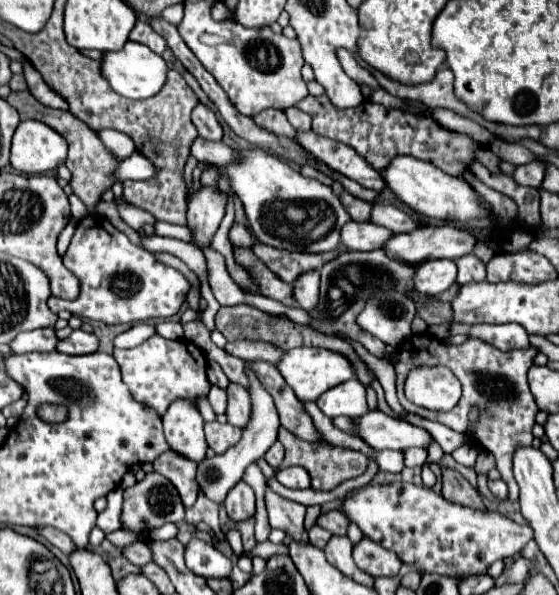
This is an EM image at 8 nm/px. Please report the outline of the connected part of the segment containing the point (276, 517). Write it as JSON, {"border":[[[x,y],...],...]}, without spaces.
{"border":[[[269,487],[265,489],[265,505],[271,527],[283,529],[293,541],[309,541],[307,531],[303,529],[305,505],[283,499],[277,493],[273,493]]]}

